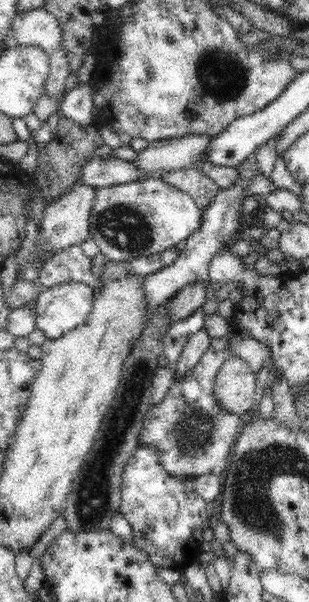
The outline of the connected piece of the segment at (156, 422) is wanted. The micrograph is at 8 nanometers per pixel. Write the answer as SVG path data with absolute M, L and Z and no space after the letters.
M213 338L199 363L175 378L163 401L152 404L145 416L138 445L152 447L159 463L173 477L197 478L207 473L221 475L228 467L231 447L245 425L245 417L227 412L215 396L214 383L221 366L232 356L228 338Z

